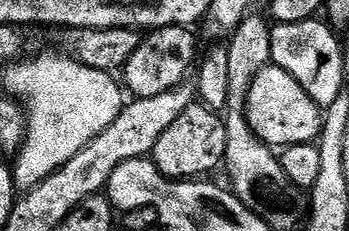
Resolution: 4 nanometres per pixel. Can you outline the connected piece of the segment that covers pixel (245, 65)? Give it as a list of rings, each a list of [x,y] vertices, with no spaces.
[[[252,17],[245,20],[236,30],[235,36],[227,45],[229,59],[229,93],[227,95],[227,110],[224,116],[226,147],[222,168],[230,181],[229,187],[233,194],[245,205],[251,199],[245,194],[241,181],[270,181],[275,189],[288,188],[290,179],[288,168],[273,155],[274,148],[258,139],[254,129],[249,125],[246,117],[246,103],[249,101],[251,83],[258,77],[259,72],[271,63],[271,27],[269,23]]]

